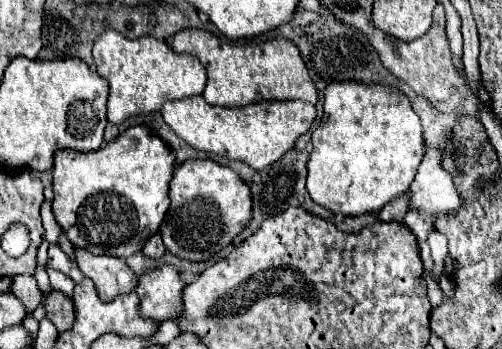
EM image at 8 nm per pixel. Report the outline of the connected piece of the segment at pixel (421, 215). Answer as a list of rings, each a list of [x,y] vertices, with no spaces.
[[[427,148],[423,164],[419,166],[419,172],[409,188],[409,204],[407,204],[407,214],[403,224],[413,232],[418,242],[426,241],[428,235],[437,230],[435,228],[437,216],[455,214],[461,208],[461,204],[463,200],[453,184],[453,178],[441,166],[441,152],[435,148]]]

